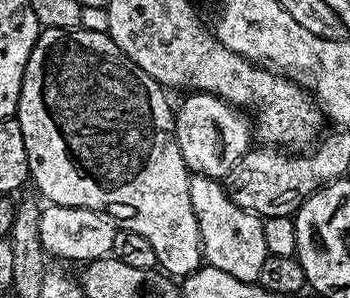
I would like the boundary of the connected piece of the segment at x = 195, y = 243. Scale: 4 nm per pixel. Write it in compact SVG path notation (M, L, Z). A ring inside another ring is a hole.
M65 28L40 29L39 38L33 44L33 52L29 56L29 64L25 68L25 76L21 84L21 96L17 117L21 124L21 132L25 135L25 152L29 152L30 181L47 197L46 201L53 206L72 206L95 210L121 224L122 229L137 232L137 236L145 236L153 252L157 252L158 269L182 280L194 270L198 270L203 262L203 245L201 232L197 228L197 216L193 216L193 204L189 200L189 180L191 174L185 160L181 156L181 148L177 148L175 139L175 110L167 103L168 91L159 85L153 76L149 76L117 44L108 33L93 32L92 30L66 30Z

